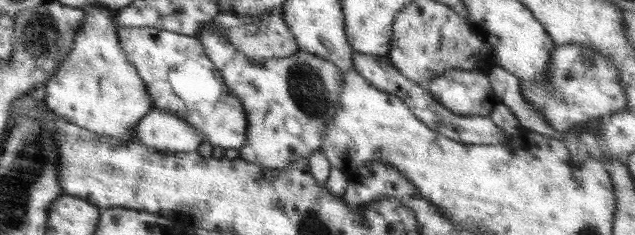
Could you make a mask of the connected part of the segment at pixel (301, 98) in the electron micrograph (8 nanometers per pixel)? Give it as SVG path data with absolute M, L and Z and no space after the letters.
M218 29L204 31L199 41L205 48L206 56L227 83L228 90L241 100L247 114L247 137L239 148L239 158L255 162L267 170L283 170L292 158L307 157L319 150L325 128L339 109L342 70L327 58L305 50L298 50L286 58L265 58L252 62Z

